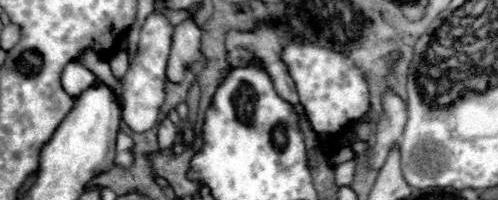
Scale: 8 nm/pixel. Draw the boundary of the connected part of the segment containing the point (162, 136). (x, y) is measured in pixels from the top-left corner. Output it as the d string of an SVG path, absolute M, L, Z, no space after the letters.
M164 119L162 125L160 125L160 131L158 131L158 145L160 149L170 149L174 145L174 137L176 137L176 127L170 119Z

